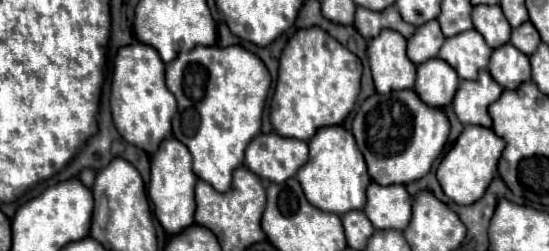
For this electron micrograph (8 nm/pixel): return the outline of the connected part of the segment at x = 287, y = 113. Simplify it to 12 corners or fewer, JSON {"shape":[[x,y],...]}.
{"shape":[[318,27],[280,57],[270,121],[308,141],[340,125],[362,63]]}

